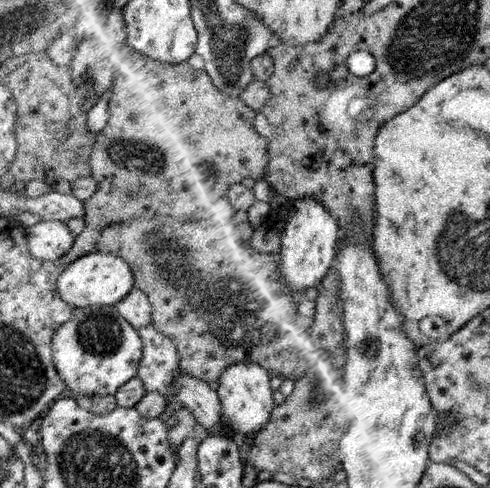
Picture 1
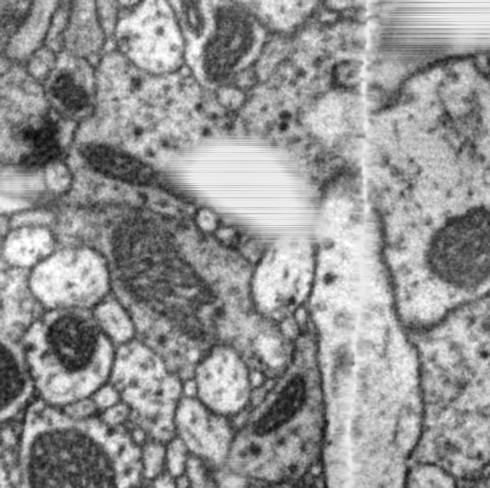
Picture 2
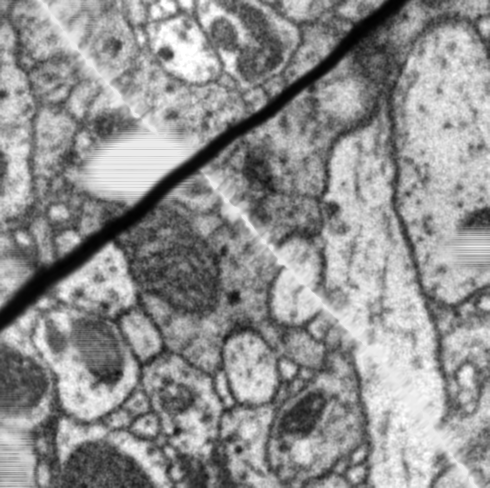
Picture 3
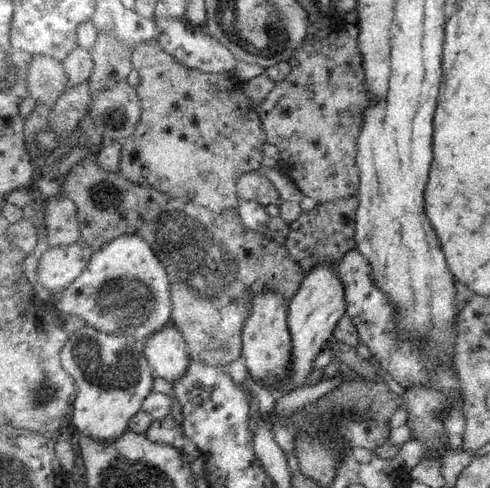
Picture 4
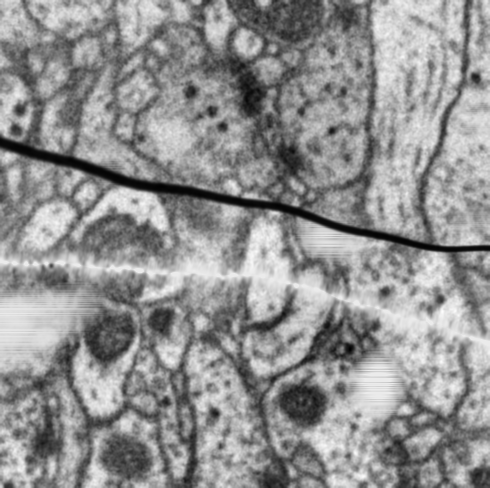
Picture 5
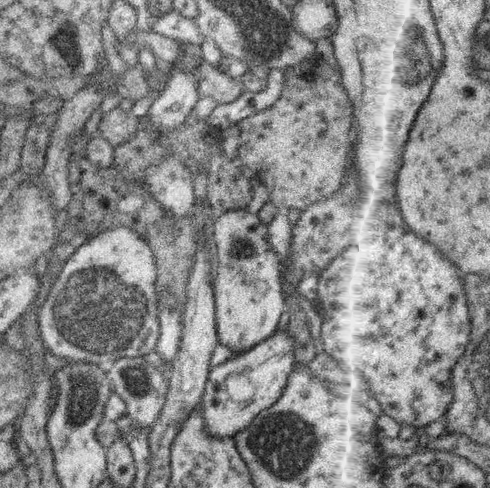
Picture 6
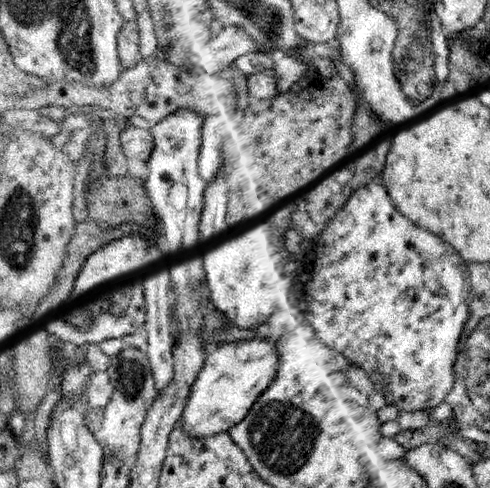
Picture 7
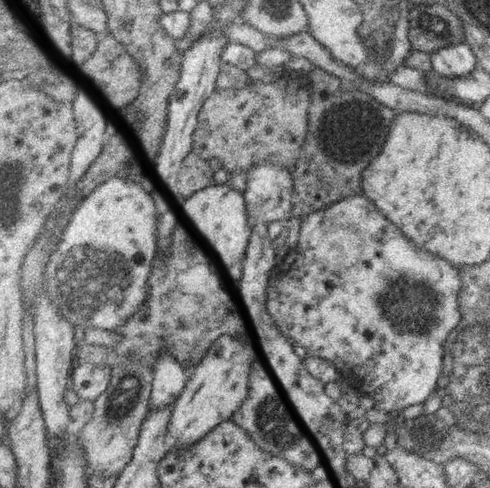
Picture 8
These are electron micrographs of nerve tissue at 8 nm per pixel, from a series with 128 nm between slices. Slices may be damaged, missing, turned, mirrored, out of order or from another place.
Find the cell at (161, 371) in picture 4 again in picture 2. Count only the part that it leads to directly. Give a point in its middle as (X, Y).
(115, 319)

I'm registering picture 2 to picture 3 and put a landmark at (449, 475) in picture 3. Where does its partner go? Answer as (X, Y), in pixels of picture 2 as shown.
(411, 467)

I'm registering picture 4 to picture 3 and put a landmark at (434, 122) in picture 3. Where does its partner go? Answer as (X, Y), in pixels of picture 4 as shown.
(465, 126)

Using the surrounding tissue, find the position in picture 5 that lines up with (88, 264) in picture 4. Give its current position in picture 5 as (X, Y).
(90, 211)

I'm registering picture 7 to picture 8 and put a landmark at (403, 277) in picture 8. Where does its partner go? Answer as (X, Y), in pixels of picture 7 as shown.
(420, 270)

